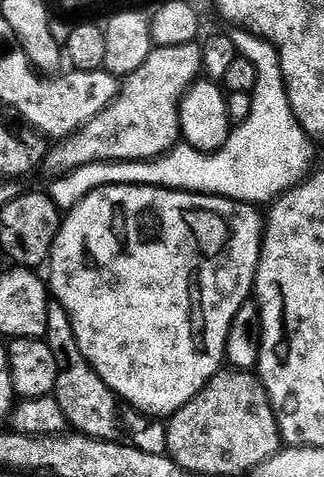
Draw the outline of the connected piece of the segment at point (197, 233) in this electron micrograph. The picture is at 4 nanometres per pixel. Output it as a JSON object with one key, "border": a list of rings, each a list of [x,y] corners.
{"border":[[[113,184],[104,186],[100,190],[92,190],[88,198],[84,198],[75,208],[69,209],[62,217],[62,225],[56,234],[56,242],[50,248],[50,258],[48,269],[50,268],[50,278],[48,277],[48,288],[52,293],[53,299],[64,306],[64,310],[69,314],[72,322],[72,330],[76,330],[76,342],[84,354],[84,358],[104,378],[106,385],[112,389],[115,397],[119,401],[130,403],[131,409],[143,414],[149,414],[154,418],[169,418],[178,412],[198,391],[212,379],[217,372],[223,371],[224,361],[226,360],[226,343],[228,342],[229,328],[232,326],[233,319],[236,318],[237,311],[245,306],[251,299],[254,291],[254,275],[260,262],[262,253],[262,237],[264,235],[264,216],[258,213],[259,209],[252,204],[243,204],[241,200],[232,200],[228,196],[204,196],[201,192],[180,192],[173,188],[153,188],[152,186],[140,186],[139,184]]]}

